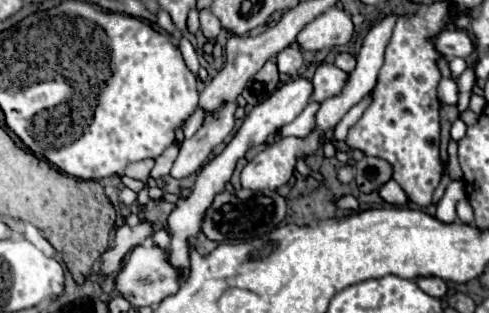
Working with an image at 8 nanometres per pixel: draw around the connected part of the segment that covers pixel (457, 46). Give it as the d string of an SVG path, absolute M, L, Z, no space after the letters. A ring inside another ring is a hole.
M443 30L435 36L433 40L437 52L441 52L447 58L455 58L455 56L469 56L473 50L473 44L469 40L469 36L465 32L457 32L457 30Z

